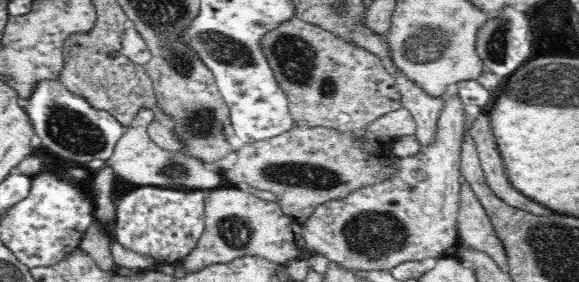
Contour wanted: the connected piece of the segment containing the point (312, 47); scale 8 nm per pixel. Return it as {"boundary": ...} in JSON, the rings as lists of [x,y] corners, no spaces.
{"boundary":[[[294,17],[265,32],[260,44],[274,77],[287,95],[296,126],[357,133],[402,108],[395,79],[381,59],[334,36],[327,29]]]}

